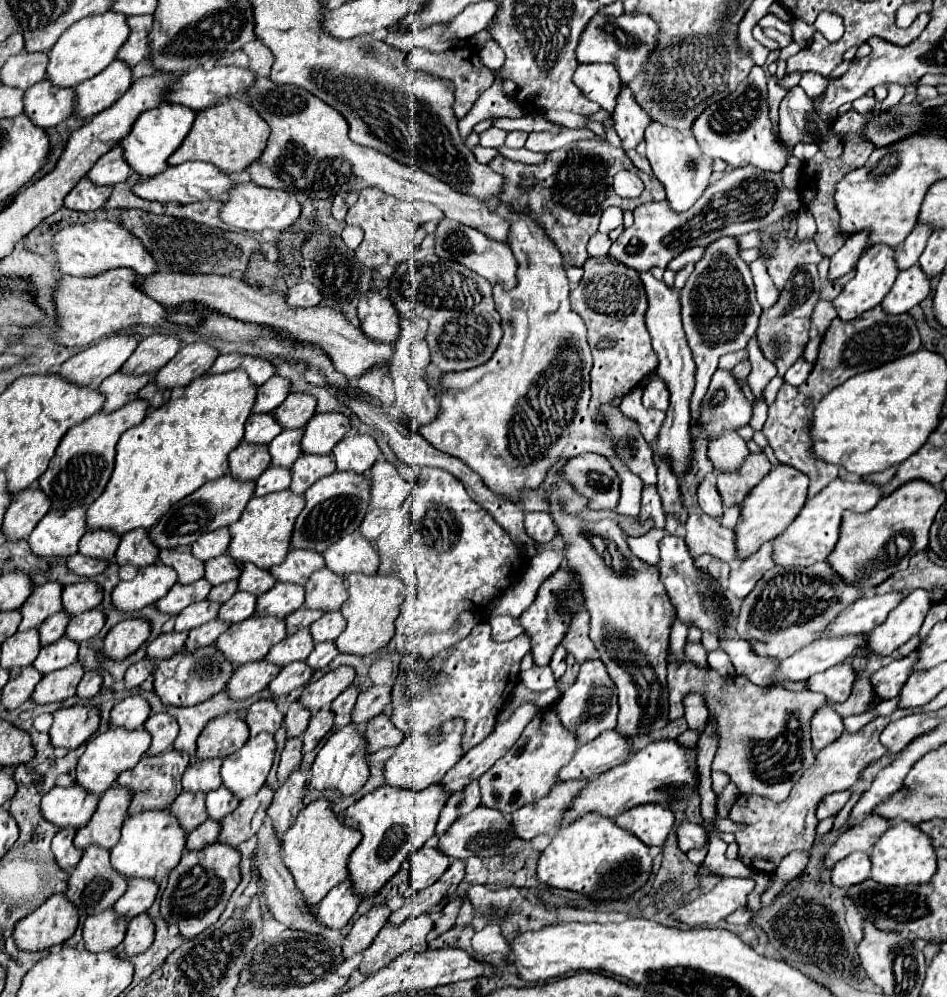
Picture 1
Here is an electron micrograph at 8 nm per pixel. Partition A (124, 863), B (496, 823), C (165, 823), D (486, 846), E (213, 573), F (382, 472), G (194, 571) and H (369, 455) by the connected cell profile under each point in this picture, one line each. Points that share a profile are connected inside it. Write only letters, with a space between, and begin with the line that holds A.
A C
B D
E
F
G
H

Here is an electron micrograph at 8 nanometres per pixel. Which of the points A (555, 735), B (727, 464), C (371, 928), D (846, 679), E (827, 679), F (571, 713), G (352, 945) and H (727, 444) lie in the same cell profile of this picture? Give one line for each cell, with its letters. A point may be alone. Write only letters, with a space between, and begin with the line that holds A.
A
B H
C G
D E
F

